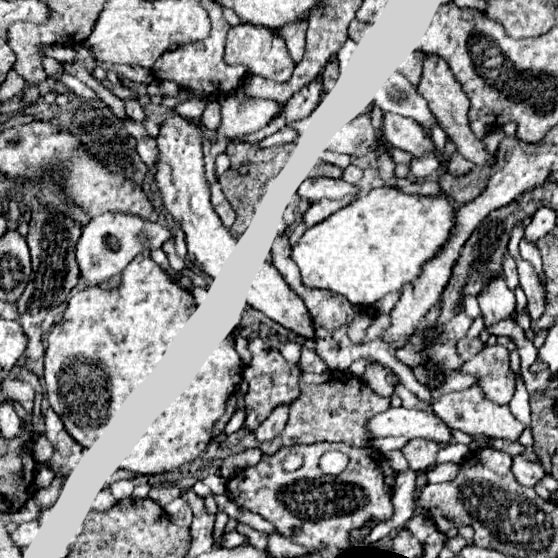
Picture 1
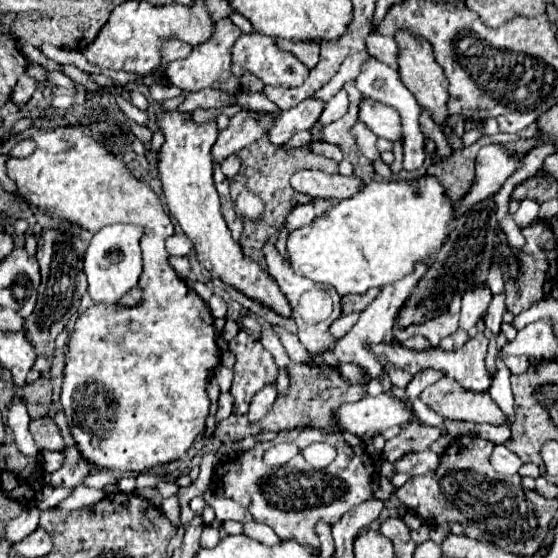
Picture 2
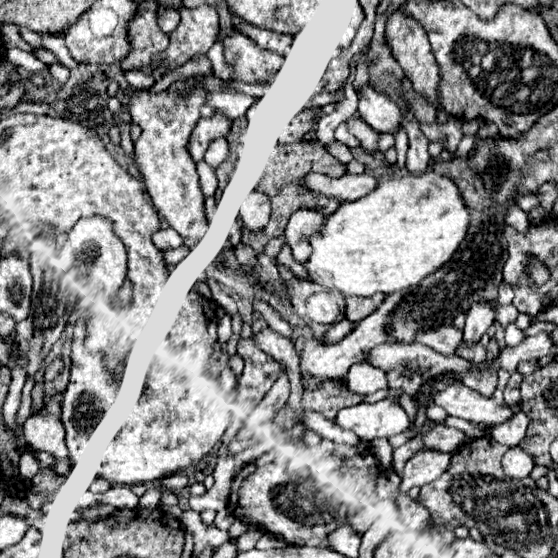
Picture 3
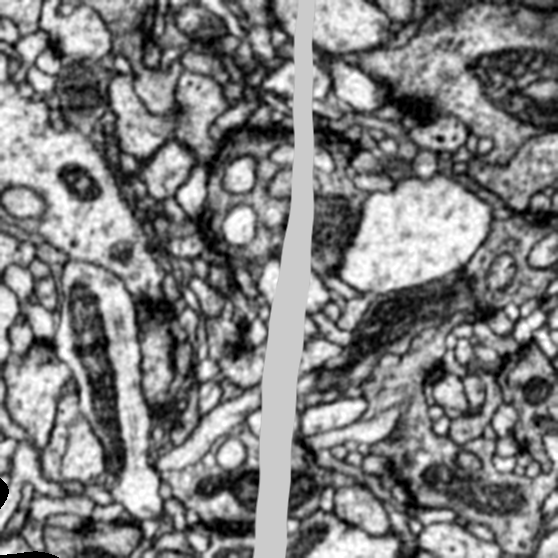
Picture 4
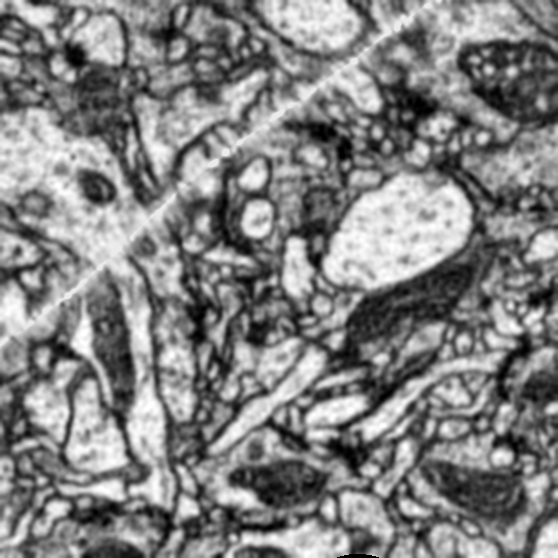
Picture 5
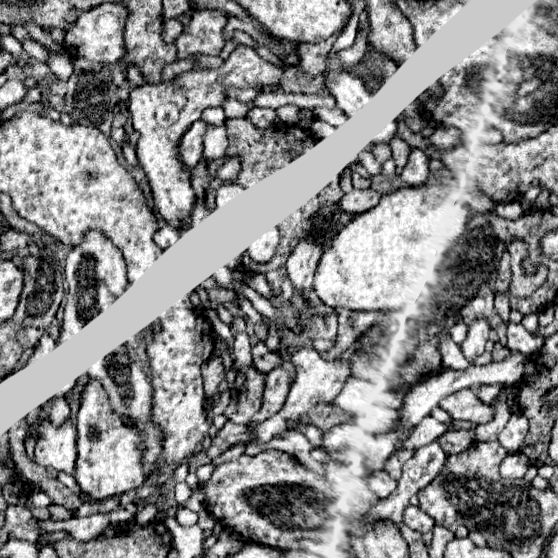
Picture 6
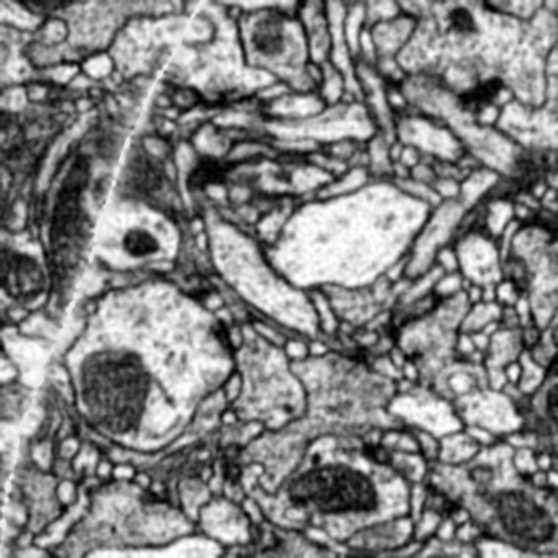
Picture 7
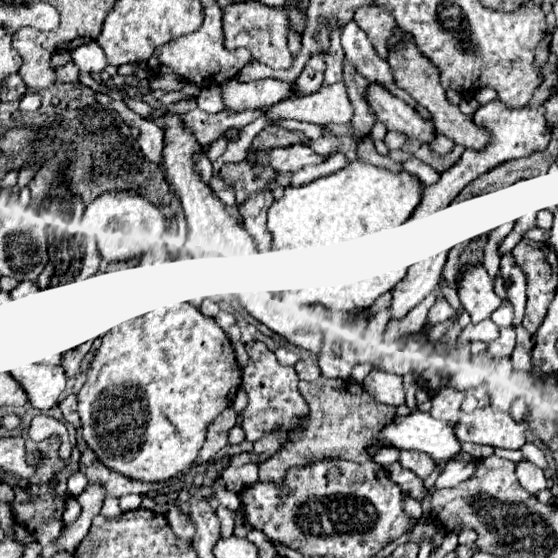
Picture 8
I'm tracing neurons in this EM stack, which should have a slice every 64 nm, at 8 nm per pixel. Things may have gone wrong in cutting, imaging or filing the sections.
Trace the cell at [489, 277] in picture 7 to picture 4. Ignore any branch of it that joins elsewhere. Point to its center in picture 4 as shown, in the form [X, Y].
[464, 348]

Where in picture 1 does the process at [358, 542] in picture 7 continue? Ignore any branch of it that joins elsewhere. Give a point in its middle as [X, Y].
[407, 548]

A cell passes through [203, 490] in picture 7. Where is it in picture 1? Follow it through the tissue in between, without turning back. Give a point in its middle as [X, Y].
[203, 527]

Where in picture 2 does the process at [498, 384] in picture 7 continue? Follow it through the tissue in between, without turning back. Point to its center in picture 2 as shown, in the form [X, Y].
[467, 365]

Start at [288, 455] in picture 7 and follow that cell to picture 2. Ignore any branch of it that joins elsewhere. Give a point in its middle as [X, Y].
[315, 392]

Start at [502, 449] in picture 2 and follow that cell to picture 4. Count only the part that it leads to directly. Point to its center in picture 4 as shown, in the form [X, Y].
[504, 465]

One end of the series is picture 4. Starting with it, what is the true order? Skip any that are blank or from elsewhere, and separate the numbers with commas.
4, 5, 6, 3, 2, 1, 8, 7

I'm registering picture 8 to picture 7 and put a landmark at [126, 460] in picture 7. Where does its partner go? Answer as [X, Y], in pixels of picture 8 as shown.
[137, 487]

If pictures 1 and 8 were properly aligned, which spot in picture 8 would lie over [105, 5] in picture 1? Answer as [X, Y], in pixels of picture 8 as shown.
[107, 6]

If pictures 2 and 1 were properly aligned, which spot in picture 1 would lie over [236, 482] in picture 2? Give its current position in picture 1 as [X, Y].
[245, 488]

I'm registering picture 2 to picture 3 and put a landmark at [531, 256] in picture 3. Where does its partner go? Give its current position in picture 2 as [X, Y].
[518, 252]

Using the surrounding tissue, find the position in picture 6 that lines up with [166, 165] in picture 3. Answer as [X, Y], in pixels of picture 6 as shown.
[166, 164]

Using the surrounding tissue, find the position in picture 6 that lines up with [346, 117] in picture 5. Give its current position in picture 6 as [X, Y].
[328, 115]

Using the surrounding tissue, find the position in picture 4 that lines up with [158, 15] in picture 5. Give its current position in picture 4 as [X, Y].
[142, 11]

